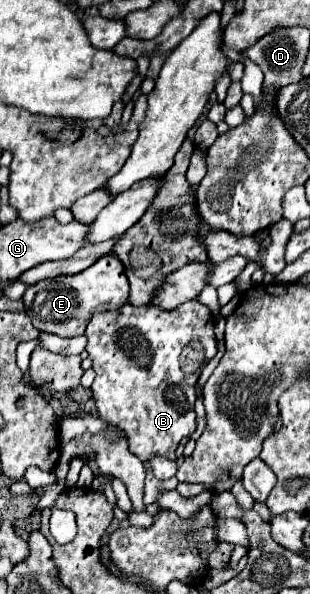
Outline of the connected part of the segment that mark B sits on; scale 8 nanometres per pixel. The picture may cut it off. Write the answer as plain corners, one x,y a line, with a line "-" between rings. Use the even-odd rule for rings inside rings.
196,300
170,312
124,304
114,312
94,314
86,336
86,352
96,372
92,396
100,418
126,430
130,452
142,462
154,456
176,460
180,440
196,430
194,386
202,368
216,354
212,312

